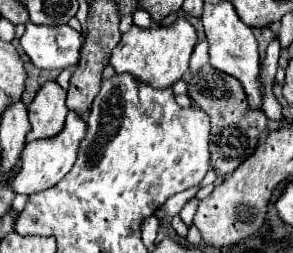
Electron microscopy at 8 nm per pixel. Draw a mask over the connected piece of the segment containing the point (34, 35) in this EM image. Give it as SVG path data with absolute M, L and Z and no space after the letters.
M28 22L20 44L36 68L64 70L80 62L82 38L70 26L38 26Z

